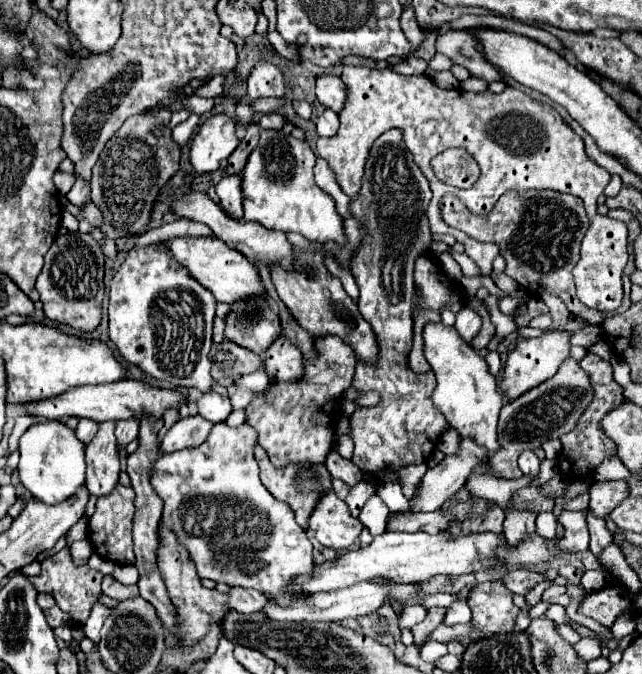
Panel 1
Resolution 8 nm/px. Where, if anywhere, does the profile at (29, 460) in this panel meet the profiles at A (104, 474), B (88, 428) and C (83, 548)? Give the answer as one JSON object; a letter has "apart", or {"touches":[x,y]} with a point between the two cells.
{"A":{"touches":[85,464]},"B":{"touches":[79,438]},"C":"apart"}

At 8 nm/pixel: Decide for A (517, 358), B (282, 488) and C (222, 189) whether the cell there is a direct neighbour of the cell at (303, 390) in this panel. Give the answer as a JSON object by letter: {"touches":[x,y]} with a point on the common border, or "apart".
{"A":"apart","B":{"touches":[286,465]},"C":"apart"}

